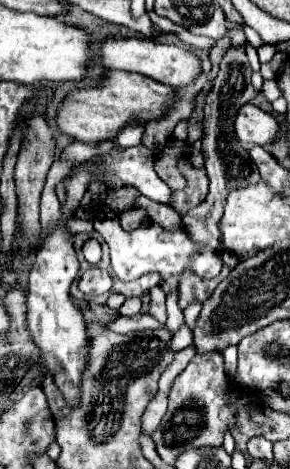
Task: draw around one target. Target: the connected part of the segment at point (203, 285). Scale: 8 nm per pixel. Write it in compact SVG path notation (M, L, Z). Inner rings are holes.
M221 271L221 274L210 280L192 278L192 274L184 274L184 282L180 284L180 296L178 296L180 308L186 310L192 302L204 302L206 298L210 298L214 288L226 279L230 273L231 271Z

